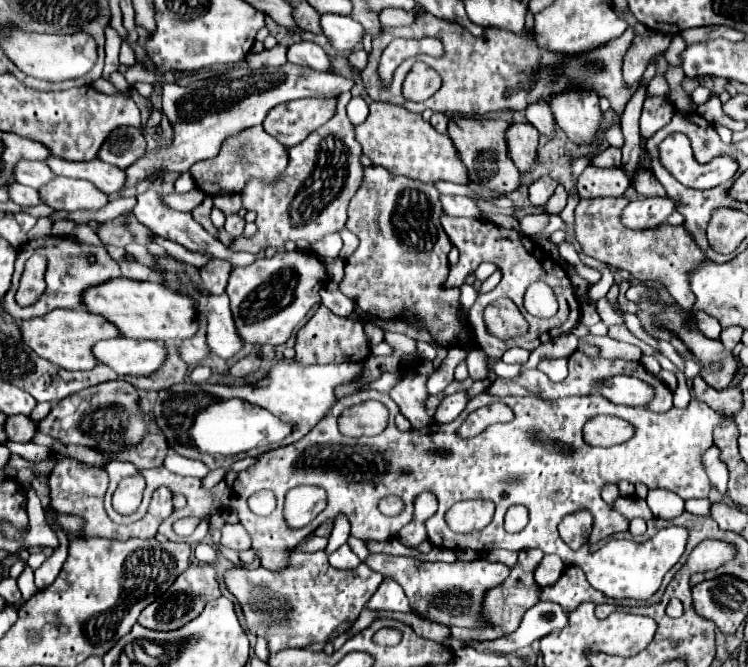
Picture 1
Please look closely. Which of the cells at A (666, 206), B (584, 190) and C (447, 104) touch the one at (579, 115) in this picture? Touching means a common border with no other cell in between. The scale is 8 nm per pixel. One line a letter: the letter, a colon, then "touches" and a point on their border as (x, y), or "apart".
A: apart
B: apart
C: touches (575, 89)

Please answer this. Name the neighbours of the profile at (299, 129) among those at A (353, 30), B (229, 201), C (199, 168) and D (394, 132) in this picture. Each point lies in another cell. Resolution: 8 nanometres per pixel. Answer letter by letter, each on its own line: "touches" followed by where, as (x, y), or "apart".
A: apart
B: apart
C: touches (274, 136)
D: apart

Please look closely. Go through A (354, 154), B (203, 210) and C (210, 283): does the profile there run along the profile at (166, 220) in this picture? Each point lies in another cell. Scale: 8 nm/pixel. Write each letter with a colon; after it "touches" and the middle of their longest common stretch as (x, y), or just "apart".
A: touches (243, 250)
B: touches (202, 226)
C: touches (222, 261)

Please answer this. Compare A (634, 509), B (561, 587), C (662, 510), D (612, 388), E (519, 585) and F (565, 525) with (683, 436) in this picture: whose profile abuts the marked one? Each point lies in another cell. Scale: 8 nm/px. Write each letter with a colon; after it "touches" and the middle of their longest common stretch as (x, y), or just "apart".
A: touches (619, 513)
B: touches (588, 581)
C: touches (669, 490)
D: touches (617, 403)
E: touches (533, 548)
F: touches (591, 529)

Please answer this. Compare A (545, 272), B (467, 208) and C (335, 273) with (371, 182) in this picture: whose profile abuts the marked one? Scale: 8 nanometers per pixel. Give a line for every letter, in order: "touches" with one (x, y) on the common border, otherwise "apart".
A: touches (444, 230)
B: touches (441, 203)
C: touches (343, 271)

